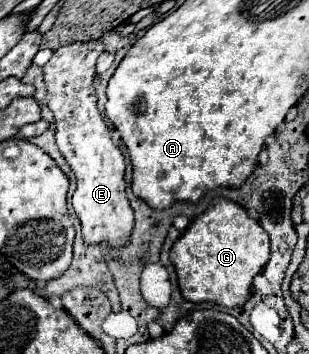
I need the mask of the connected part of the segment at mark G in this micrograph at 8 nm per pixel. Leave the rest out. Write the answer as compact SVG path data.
M215 199L211 203L211 207L197 219L193 219L191 225L187 227L187 231L175 241L175 245L169 253L169 259L175 265L179 289L187 301L217 303L217 305L235 309L235 307L243 307L243 303L249 299L251 283L253 283L255 275L259 275L263 271L263 267L267 265L269 255L271 255L269 237L261 229L261 225L255 219L251 219L247 215L247 211L243 207L239 207L237 203L227 201L227 199Z

